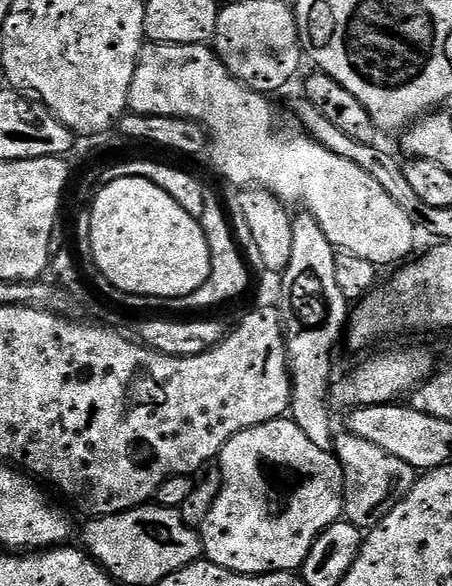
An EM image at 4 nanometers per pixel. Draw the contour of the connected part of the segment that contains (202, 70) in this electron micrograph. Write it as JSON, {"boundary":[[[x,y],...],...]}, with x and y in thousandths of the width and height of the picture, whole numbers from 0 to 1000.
{"boundary":[[[327,73],[310,87],[310,99],[296,121],[296,142],[288,142],[283,183],[290,191],[312,193],[325,200],[332,196],[400,200],[414,206],[434,206],[449,213],[465,235],[469,275],[478,280],[480,292],[509,314],[531,316],[529,319],[595,323],[602,331],[628,345],[631,352],[648,353],[646,350],[659,350],[655,353],[662,353],[666,358],[684,360],[695,374],[704,377],[712,394],[719,396],[721,406],[746,427],[794,435],[799,442],[819,442],[819,449],[827,449],[834,456],[850,456],[850,452],[872,452],[867,456],[876,456],[887,449],[900,447],[914,437],[914,433],[909,435],[912,423],[920,418],[920,398],[925,399],[925,387],[907,374],[907,367],[898,367],[898,360],[872,340],[863,340],[863,333],[854,333],[854,326],[845,326],[838,312],[819,299],[810,299],[810,292],[801,292],[801,285],[792,285],[792,278],[774,278],[774,271],[765,271],[757,265],[739,265],[739,258],[721,258],[721,251],[712,251],[695,235],[666,230],[662,225],[657,225],[659,229],[646,227],[639,234],[628,227],[611,227],[608,217],[602,215],[602,179],[593,172],[600,171],[586,160],[564,159],[560,152],[546,152],[538,138],[527,137],[518,128],[509,128],[509,121],[489,108],[487,99],[478,96],[476,89],[460,77],[358,77],[352,73]]]}

